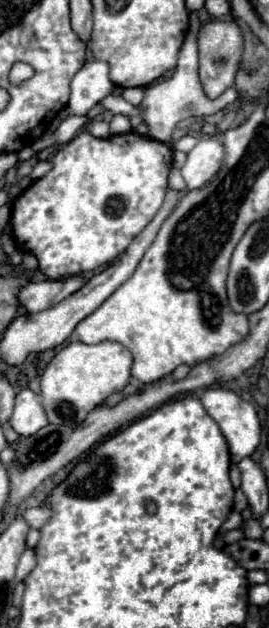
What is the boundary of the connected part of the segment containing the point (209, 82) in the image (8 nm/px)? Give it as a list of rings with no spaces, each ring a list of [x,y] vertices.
[[[209,20],[199,30],[199,80],[207,94],[207,98],[221,96],[229,86],[233,86],[235,74],[239,70],[241,54],[243,54],[243,36],[235,20]]]

